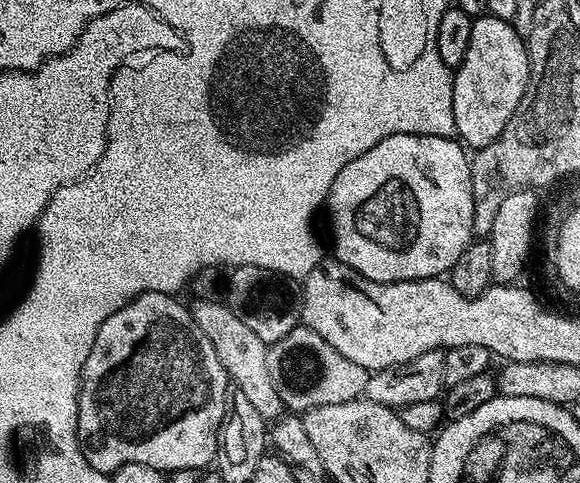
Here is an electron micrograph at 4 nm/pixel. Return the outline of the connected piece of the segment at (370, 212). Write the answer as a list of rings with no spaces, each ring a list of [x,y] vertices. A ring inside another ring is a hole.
[[[403,133],[374,143],[370,151],[350,159],[328,192],[326,213],[332,216],[335,260],[349,265],[366,279],[389,285],[395,281],[443,278],[458,263],[458,255],[474,240],[474,195],[468,180],[470,161],[460,157],[459,140],[431,139],[428,135]]]

